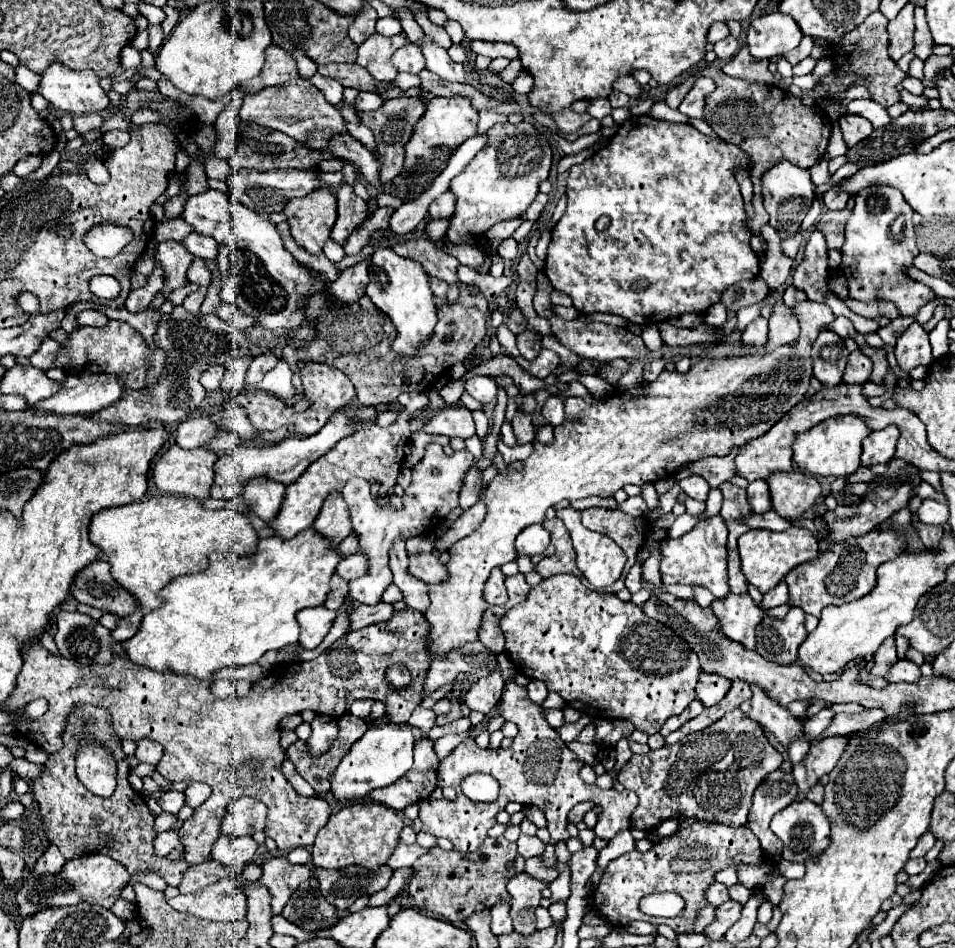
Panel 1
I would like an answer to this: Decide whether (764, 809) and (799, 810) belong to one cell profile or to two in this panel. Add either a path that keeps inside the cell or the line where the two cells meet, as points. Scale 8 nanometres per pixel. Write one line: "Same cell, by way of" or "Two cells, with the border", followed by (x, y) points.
Two cells, with the border (783, 858), (782, 840), (771, 830), (770, 821), (778, 811), (782, 811), (783, 808), (793, 803), (793, 800), (796, 800)

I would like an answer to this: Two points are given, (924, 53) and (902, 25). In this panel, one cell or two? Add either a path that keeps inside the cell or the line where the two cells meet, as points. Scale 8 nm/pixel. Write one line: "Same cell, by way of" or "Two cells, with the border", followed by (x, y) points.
Two cells, with the border (913, 51), (913, 36), (915, 32), (915, 5)

